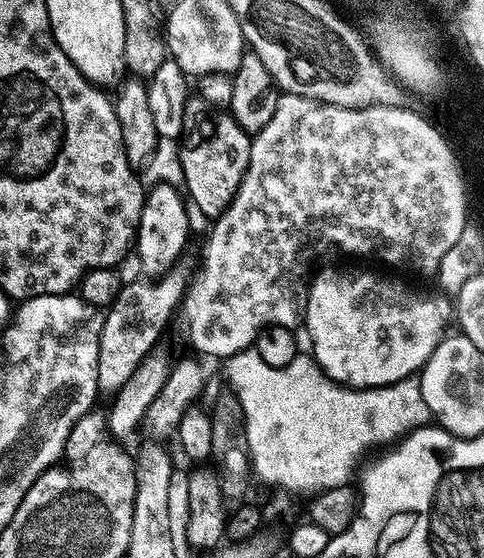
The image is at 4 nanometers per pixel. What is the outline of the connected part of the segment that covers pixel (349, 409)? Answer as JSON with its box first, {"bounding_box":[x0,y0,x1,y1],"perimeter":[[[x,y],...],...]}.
{"bounding_box":[223,347,431,495],"perimeter":[[[256,347],[224,358],[223,365],[225,381],[237,396],[235,405],[242,413],[252,476],[258,482],[261,480],[265,485],[274,485],[277,488],[274,490],[289,495],[316,495],[325,489],[348,486],[360,453],[367,452],[372,445],[388,446],[405,434],[428,426],[431,421],[427,403],[423,403],[420,380],[416,376],[397,379],[395,383],[378,389],[351,389],[330,380],[312,356],[298,355],[284,369],[276,369],[263,363],[263,355],[259,355]]]}

